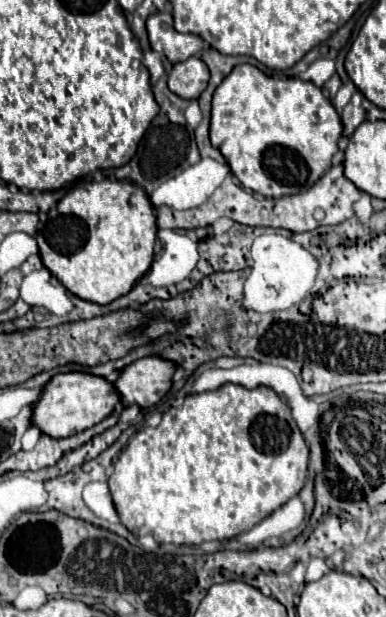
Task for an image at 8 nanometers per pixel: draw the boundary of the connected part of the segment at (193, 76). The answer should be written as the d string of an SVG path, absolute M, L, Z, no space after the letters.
M190 57L182 63L176 63L168 73L168 87L172 93L184 99L198 99L200 93L206 89L210 79L208 67L200 57Z

